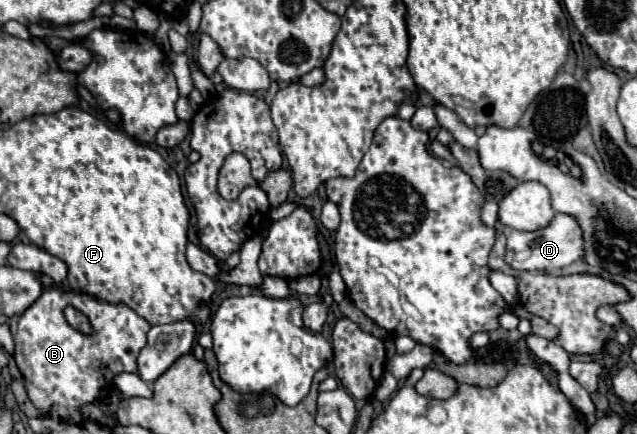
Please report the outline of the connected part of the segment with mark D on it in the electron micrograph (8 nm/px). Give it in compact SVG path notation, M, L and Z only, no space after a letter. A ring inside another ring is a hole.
M557 213L553 223L545 229L525 233L525 231L511 231L507 237L507 253L505 261L513 269L519 271L539 271L539 273L557 273L563 267L579 261L583 257L583 237L581 227L577 221L565 213Z

